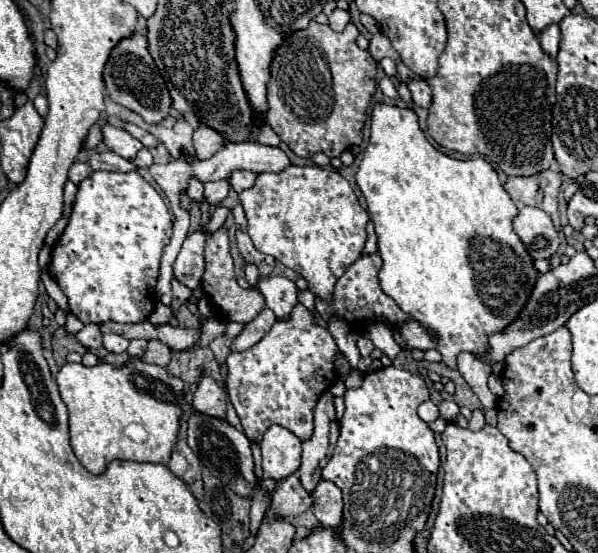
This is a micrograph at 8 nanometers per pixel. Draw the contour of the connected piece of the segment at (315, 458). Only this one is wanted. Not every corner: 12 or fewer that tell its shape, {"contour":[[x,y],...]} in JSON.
{"contour":[[333,395],[315,405],[313,435],[303,441],[301,485],[311,493],[339,437]]}

